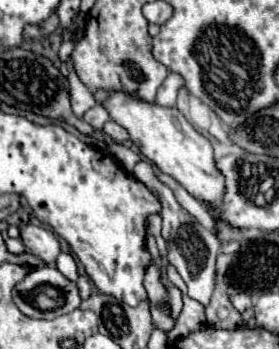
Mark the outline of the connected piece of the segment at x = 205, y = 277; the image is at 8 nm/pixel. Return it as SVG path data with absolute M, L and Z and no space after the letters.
M142 160L134 166L132 172L142 184L148 186L150 192L154 192L162 204L162 238L168 246L168 262L178 270L178 274L194 274L194 300L198 300L202 306L208 306L212 290L214 290L214 276L216 276L216 254L220 248L218 238L206 230L194 216L190 216L174 198L172 190L158 180L154 174L154 168L148 160Z

